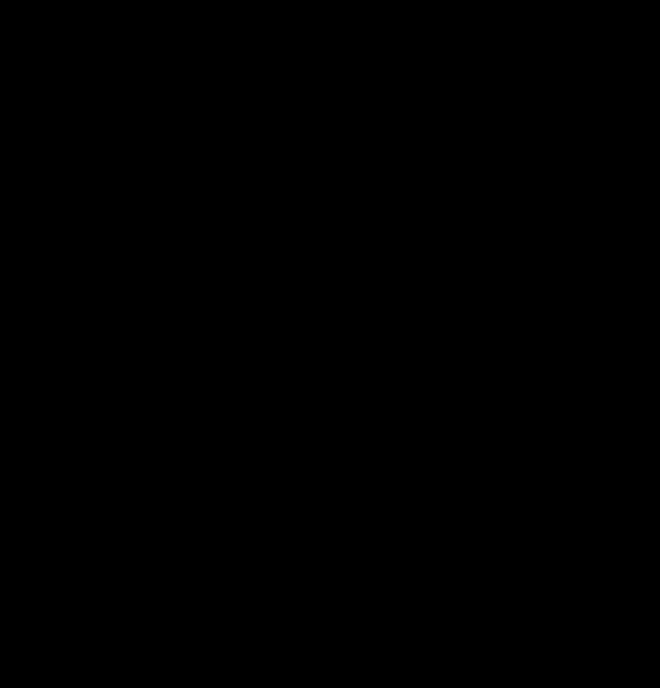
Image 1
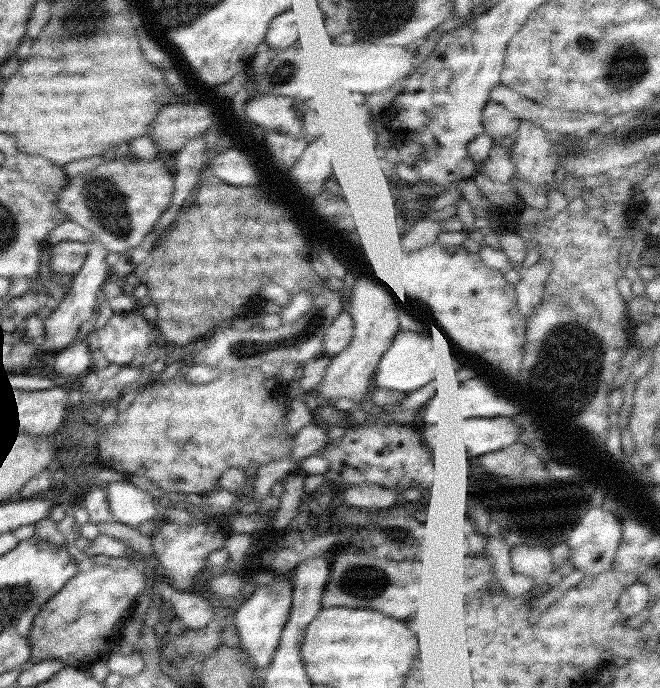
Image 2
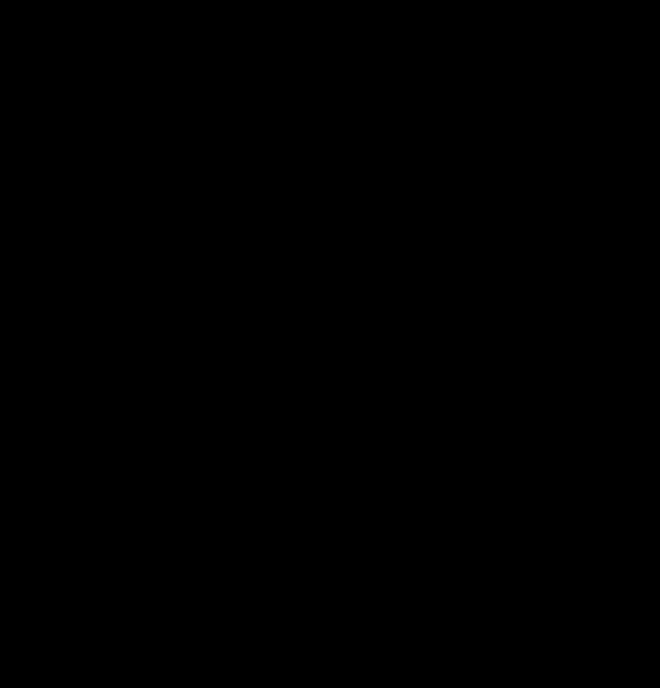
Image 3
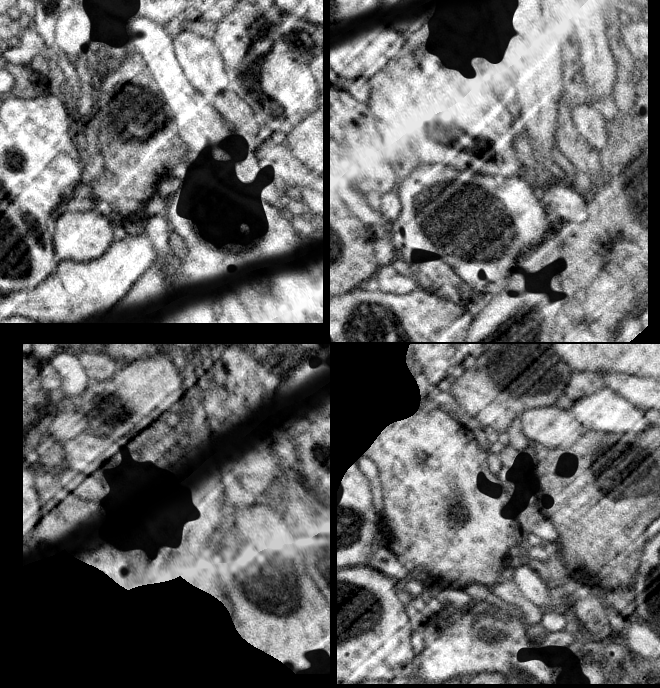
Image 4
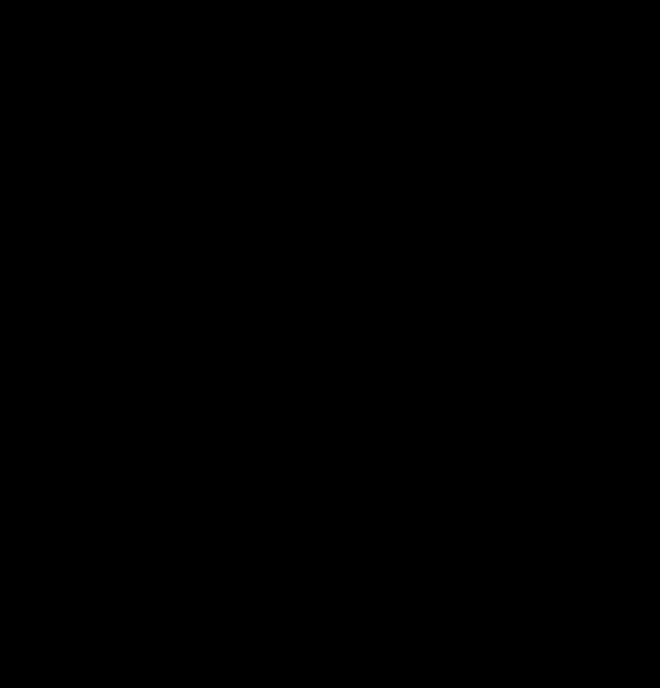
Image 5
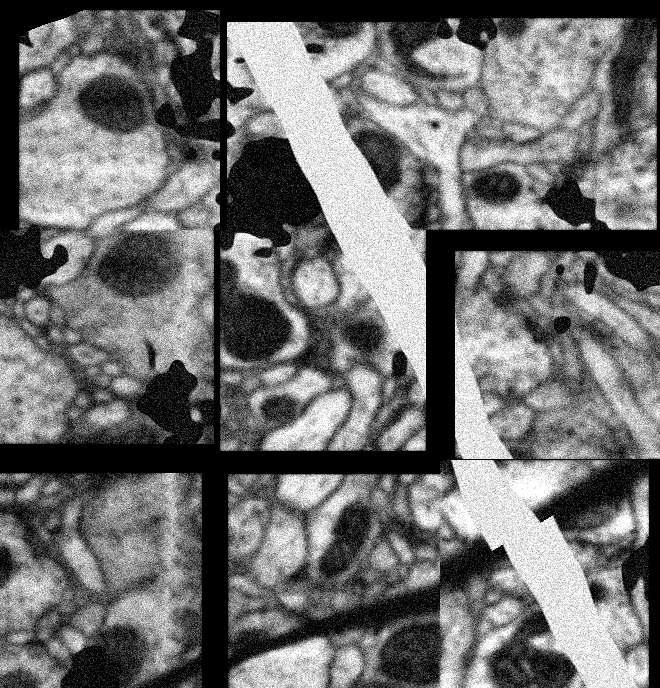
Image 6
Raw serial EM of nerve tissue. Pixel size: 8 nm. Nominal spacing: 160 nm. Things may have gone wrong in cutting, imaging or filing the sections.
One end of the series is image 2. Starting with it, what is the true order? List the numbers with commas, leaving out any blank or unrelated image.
2, 6, 4

